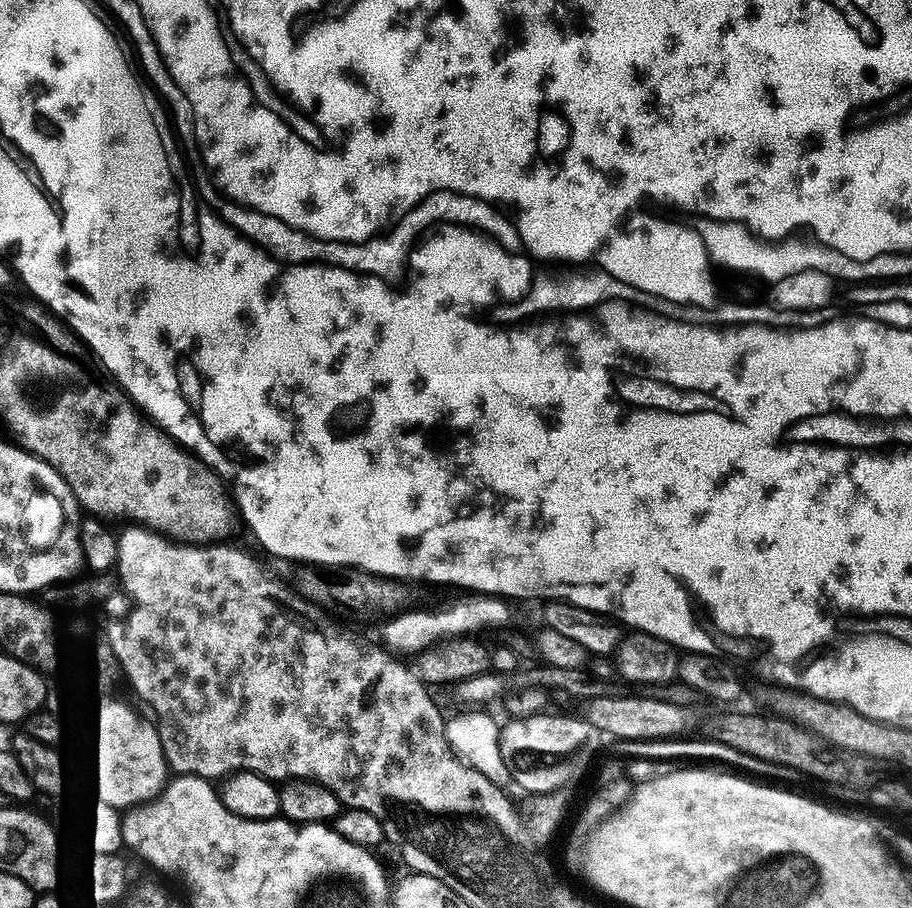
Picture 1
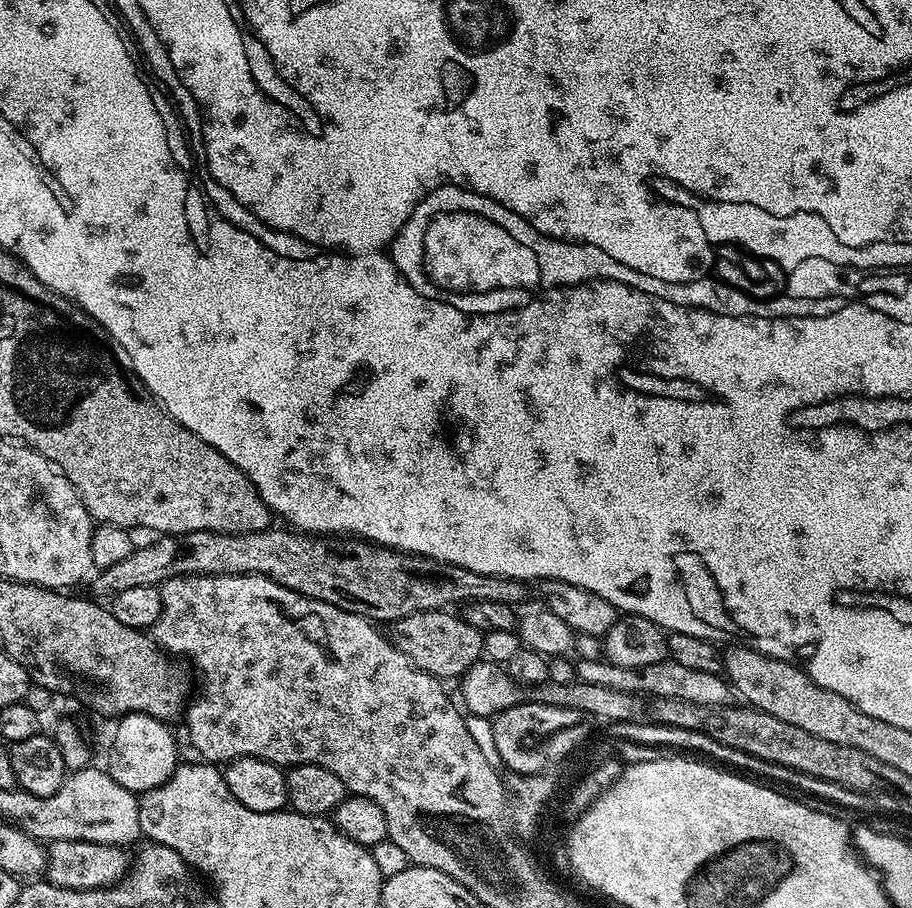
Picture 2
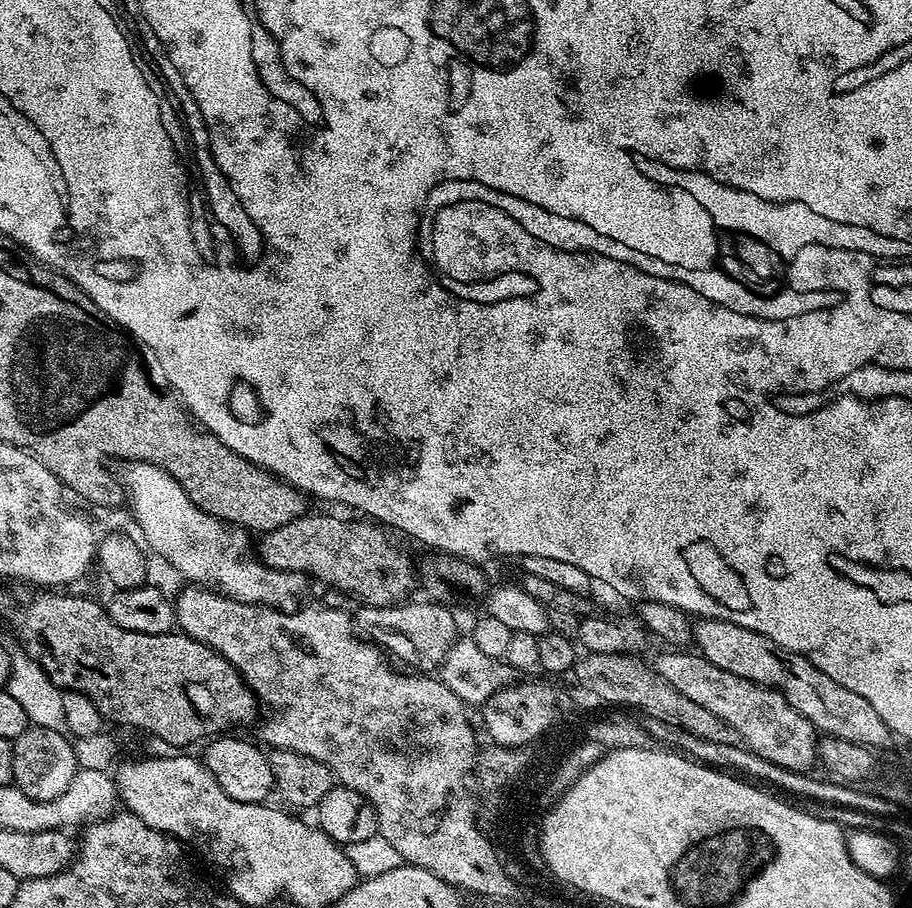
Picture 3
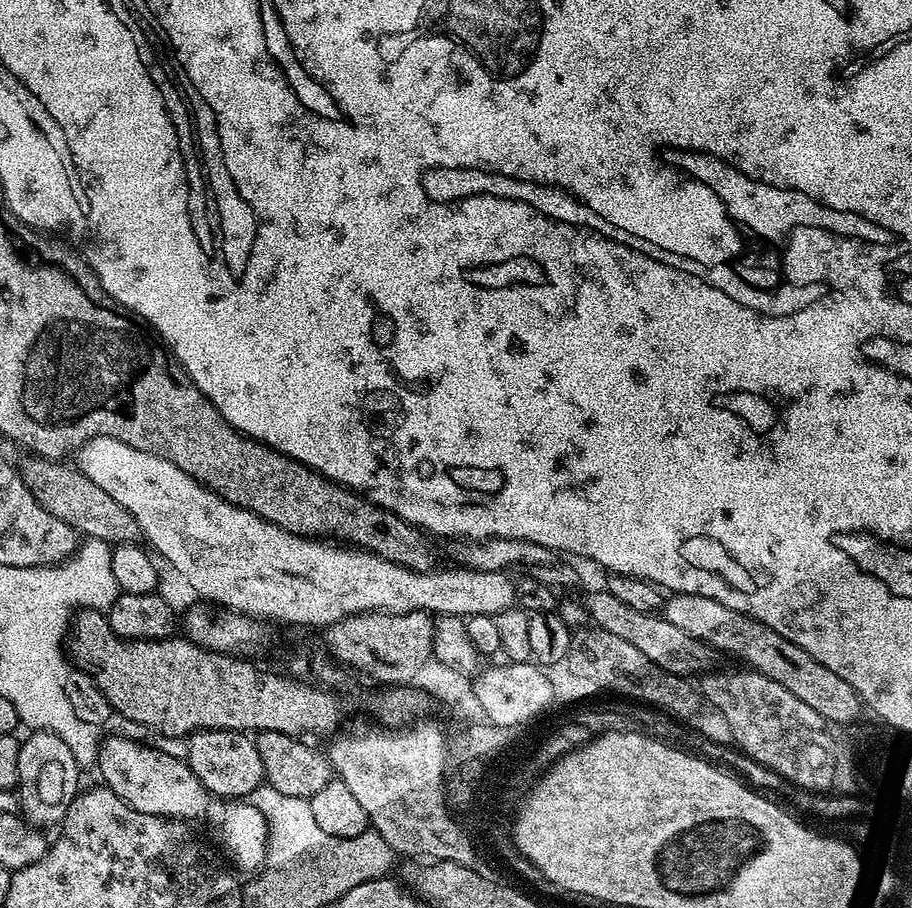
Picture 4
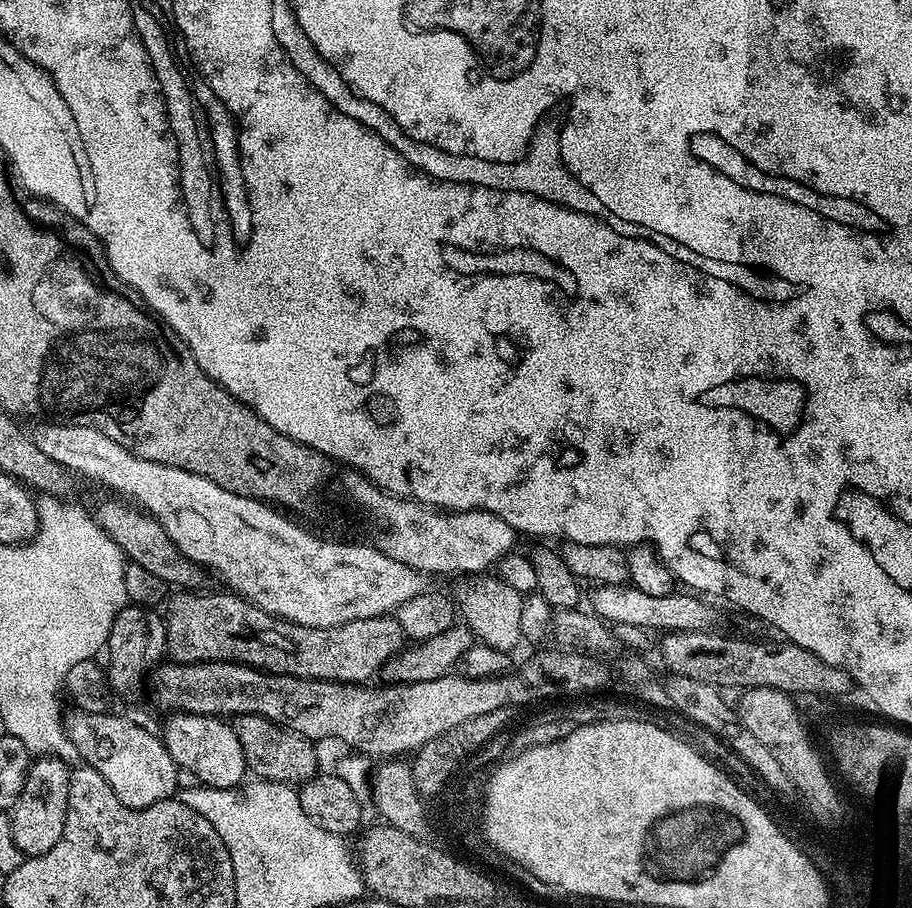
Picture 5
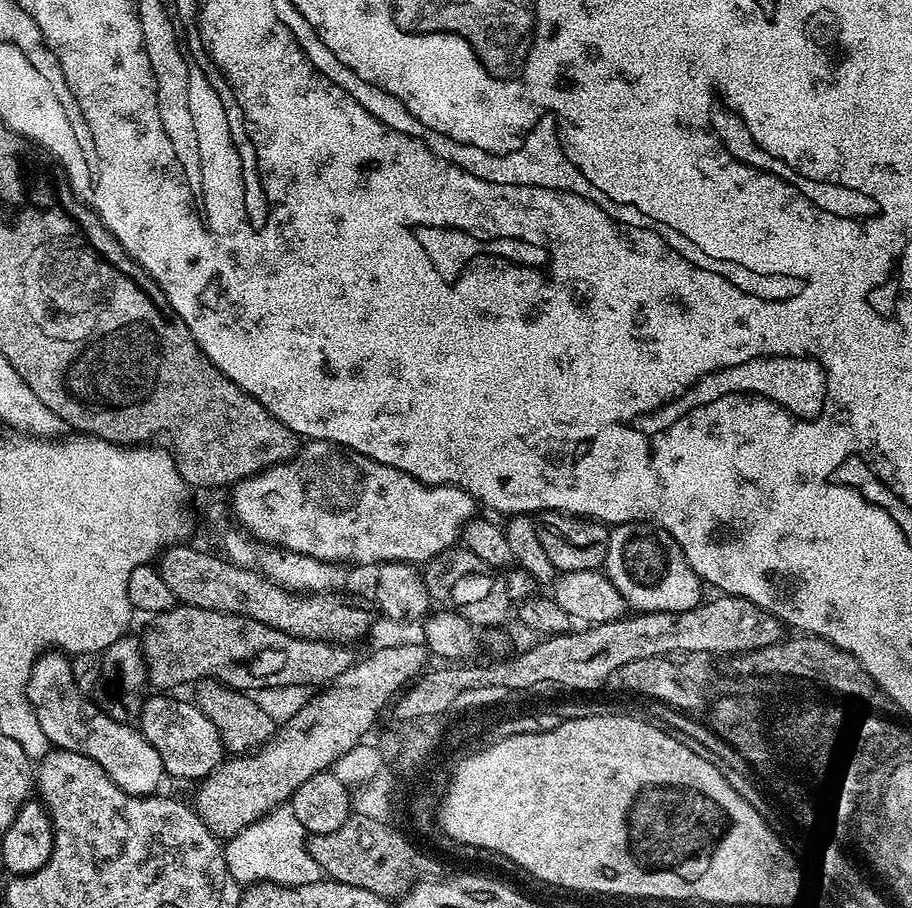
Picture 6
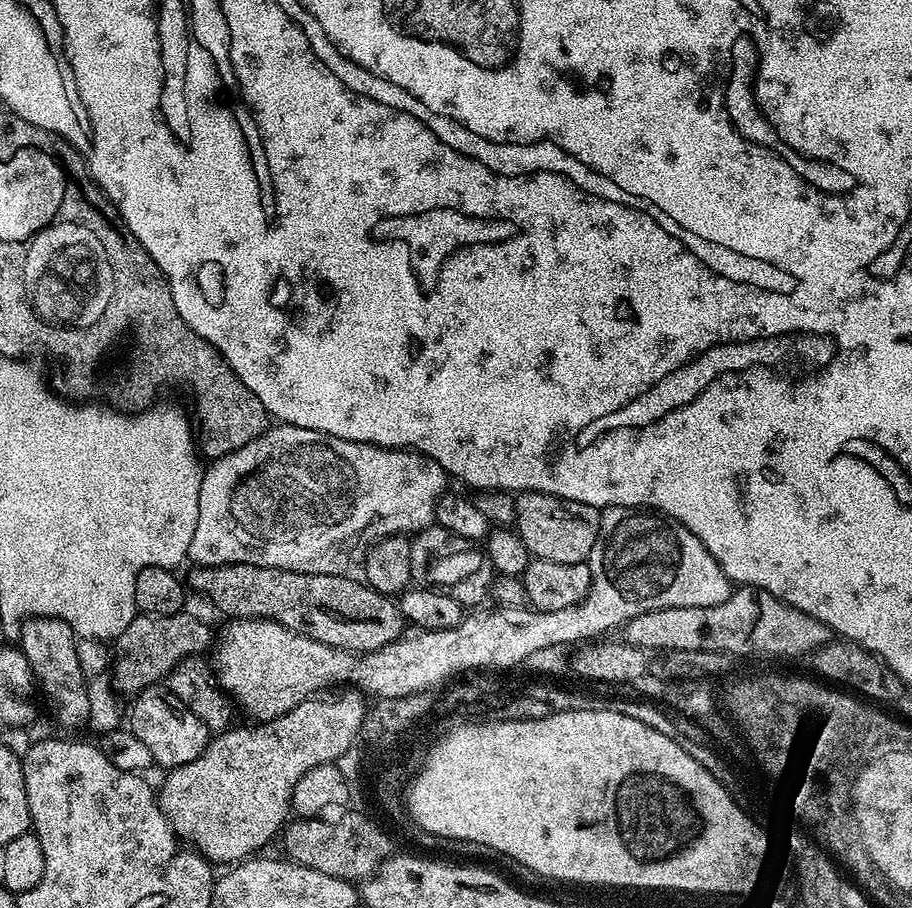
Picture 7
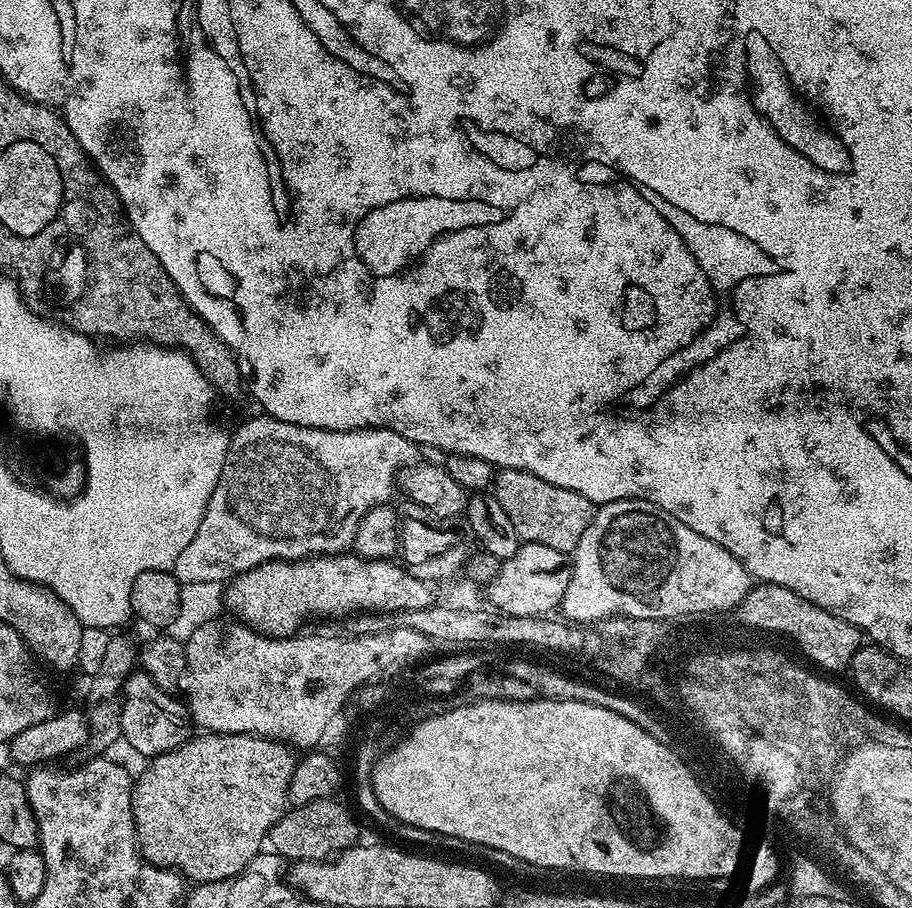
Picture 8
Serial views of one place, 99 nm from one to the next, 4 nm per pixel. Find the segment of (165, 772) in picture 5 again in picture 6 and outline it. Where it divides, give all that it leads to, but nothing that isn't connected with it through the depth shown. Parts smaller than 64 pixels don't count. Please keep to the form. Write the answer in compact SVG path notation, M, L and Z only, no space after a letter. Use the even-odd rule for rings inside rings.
M45 650L32 664L32 677L28 683L28 700L53 749L65 748L78 754L86 754L126 794L150 796L157 791L160 779L166 773L158 750L146 742L139 727L123 724L110 718L99 703L87 700L86 692L75 684L72 661L59 650Z

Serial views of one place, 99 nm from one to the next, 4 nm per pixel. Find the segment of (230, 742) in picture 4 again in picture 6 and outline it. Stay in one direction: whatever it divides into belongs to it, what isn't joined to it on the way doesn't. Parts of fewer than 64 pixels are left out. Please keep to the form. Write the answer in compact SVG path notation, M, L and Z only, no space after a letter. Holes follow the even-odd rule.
M172 694L152 695L142 706L138 721L140 733L154 750L158 750L158 758L162 758L162 766L169 777L193 782L205 780L226 759L224 739L218 734L214 722L210 722L191 699L175 700Z

